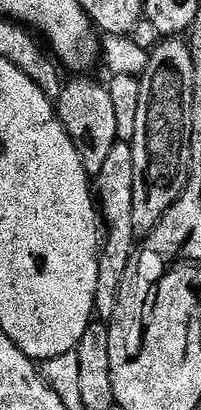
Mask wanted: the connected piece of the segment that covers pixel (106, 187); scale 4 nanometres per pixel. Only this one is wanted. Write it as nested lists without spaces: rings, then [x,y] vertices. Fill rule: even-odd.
[[[117,142],[113,150],[109,150],[109,159],[105,161],[105,166],[101,166],[101,170],[93,177],[93,195],[97,201],[102,227],[105,229],[99,249],[95,316],[100,321],[108,322],[113,318],[122,279],[126,268],[133,262],[133,253],[137,248],[137,233],[133,226],[133,150],[130,143]]]

